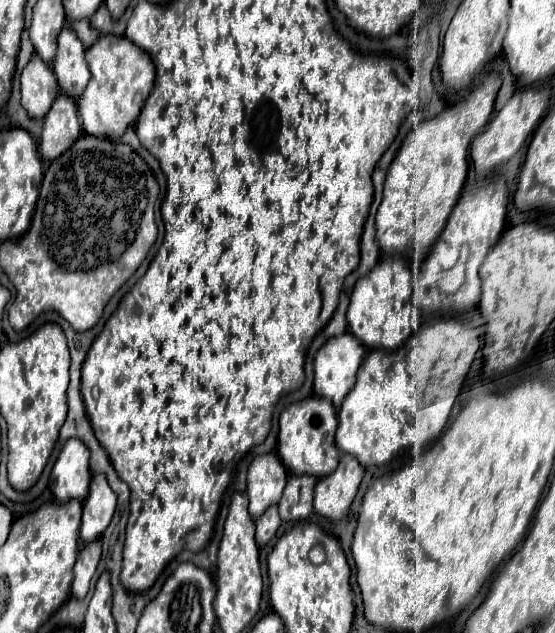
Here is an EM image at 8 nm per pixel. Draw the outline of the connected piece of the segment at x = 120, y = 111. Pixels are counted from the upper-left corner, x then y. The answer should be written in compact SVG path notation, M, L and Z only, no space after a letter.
M101 36L85 56L91 70L91 80L77 100L81 126L89 136L121 140L125 130L137 122L139 112L153 88L155 64L149 54L123 36Z

